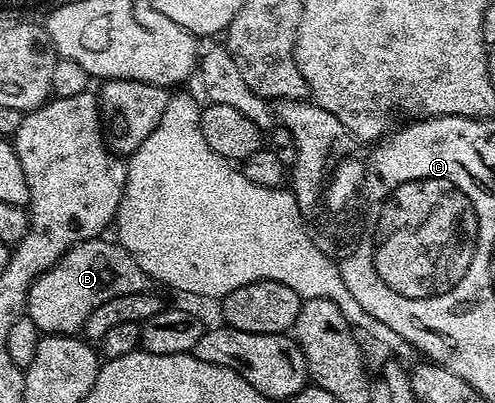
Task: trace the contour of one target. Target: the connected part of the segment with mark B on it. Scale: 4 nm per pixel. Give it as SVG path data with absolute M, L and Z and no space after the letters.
M95 239L93 241L82 241L60 258L55 265L48 267L32 283L26 300L25 316L36 323L39 334L49 335L52 333L65 333L74 335L85 326L88 315L100 307L100 303L108 303L108 299L116 299L116 295L132 295L133 293L144 293L151 288L150 276L132 259L132 255L117 240Z

